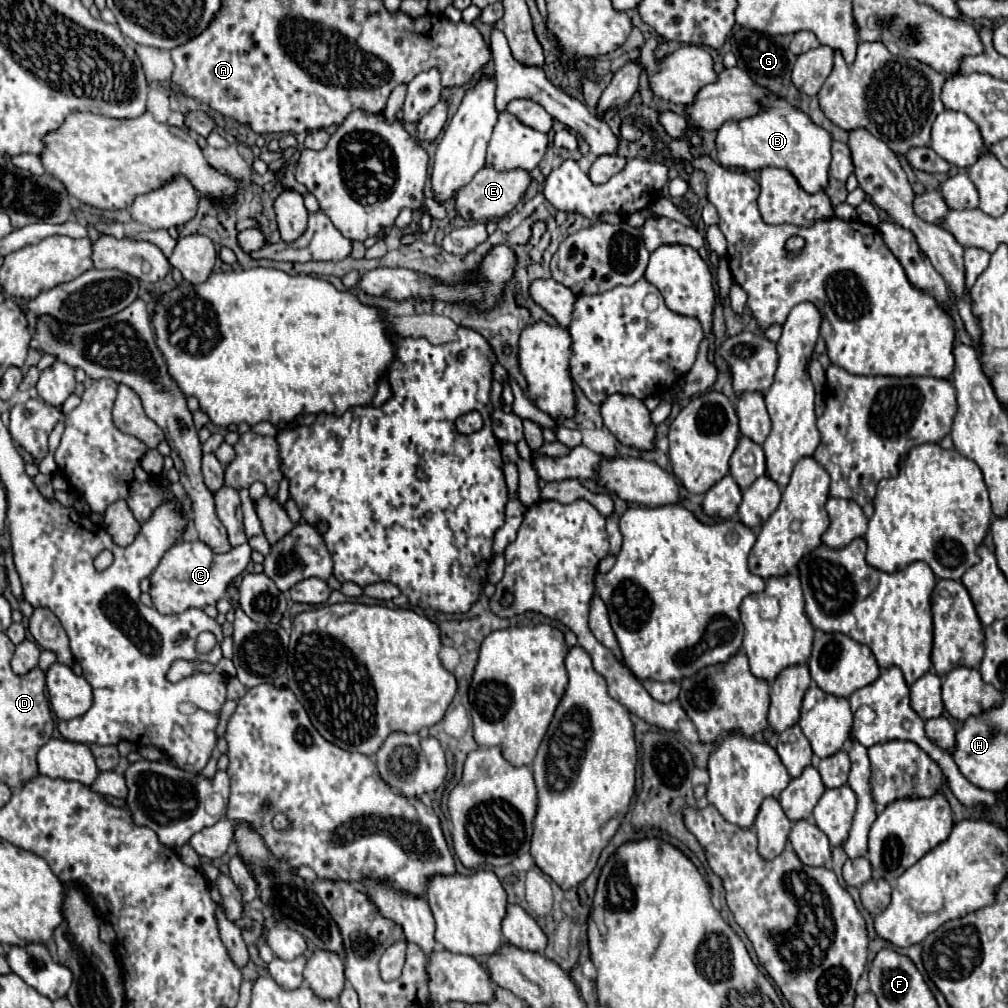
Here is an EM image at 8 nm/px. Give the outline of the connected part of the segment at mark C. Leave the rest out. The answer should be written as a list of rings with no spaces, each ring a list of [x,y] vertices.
[[[178,541],[172,545],[164,557],[160,559],[158,567],[150,575],[150,597],[156,611],[172,615],[182,613],[186,609],[204,609],[206,605],[216,605],[228,591],[228,585],[246,569],[250,563],[250,545],[238,545],[232,547],[228,553],[214,553],[208,545],[202,541]]]

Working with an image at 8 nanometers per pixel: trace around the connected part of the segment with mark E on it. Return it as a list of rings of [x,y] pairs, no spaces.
[[[484,167],[476,173],[476,177],[458,191],[456,195],[456,211],[464,217],[464,219],[494,219],[494,217],[504,217],[506,213],[510,213],[516,203],[520,201],[520,197],[524,195],[524,191],[530,185],[530,173],[522,171],[522,169],[514,169],[514,171],[494,171],[492,167]]]

